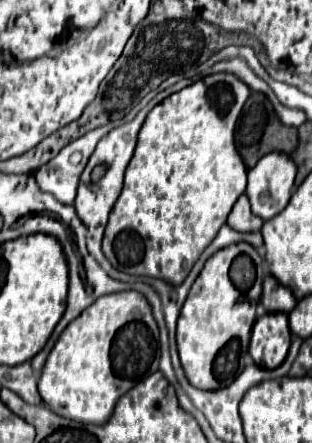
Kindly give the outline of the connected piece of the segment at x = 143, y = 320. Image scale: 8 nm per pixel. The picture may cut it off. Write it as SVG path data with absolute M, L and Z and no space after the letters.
M138 291L110 293L64 329L42 369L38 391L60 417L100 425L110 419L116 401L128 389L158 371L158 363L160 333L146 297Z

